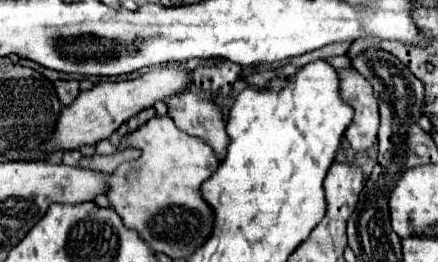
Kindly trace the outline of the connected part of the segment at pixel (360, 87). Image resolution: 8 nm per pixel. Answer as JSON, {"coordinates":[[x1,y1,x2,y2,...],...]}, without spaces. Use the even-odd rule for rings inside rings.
{"coordinates":[[338,71,340,75,340,91,346,103,354,107,354,119,346,129,344,137,352,145,356,153,368,151,378,139,380,113,378,99,372,91,372,85,358,71]]}

